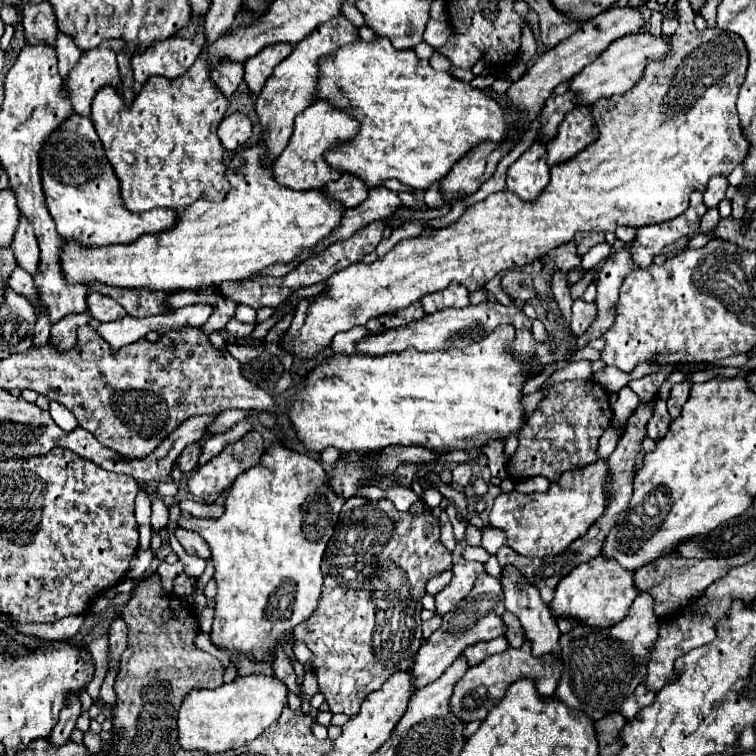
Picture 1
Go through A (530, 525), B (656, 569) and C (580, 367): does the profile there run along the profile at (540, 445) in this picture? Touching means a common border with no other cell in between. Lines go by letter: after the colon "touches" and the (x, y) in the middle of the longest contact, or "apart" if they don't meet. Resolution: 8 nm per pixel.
A: touches (574, 470)
B: apart
C: touches (570, 379)

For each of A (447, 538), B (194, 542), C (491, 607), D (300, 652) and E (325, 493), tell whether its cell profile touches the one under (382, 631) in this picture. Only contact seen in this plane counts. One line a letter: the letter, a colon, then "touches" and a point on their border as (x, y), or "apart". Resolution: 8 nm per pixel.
A: touches (440, 538)
B: apart
C: touches (416, 655)
D: touches (306, 645)
E: touches (321, 571)

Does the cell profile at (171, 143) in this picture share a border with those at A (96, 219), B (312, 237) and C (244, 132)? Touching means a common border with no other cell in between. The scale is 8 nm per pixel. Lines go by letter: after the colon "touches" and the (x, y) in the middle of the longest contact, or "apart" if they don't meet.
A: touches (118, 178)
B: touches (210, 200)
C: touches (218, 135)

